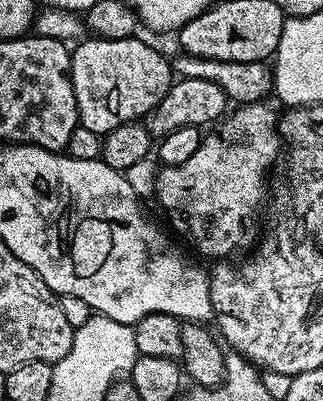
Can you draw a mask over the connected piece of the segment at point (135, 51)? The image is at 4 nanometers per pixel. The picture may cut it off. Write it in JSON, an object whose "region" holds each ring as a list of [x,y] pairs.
{"region":[[[87,37],[76,42],[71,51],[71,80],[79,110],[79,126],[93,129],[93,133],[102,137],[121,125],[150,116],[165,93],[169,93],[173,67],[157,48],[142,43],[139,37]]]}

